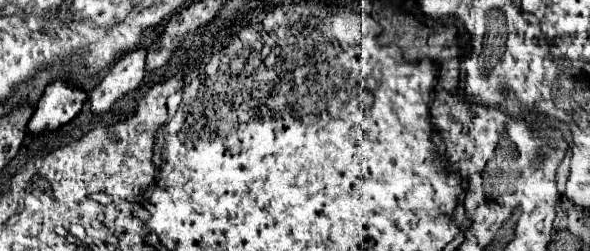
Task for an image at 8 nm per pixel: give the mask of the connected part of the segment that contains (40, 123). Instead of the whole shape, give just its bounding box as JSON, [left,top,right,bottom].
[28,81,86,137]

